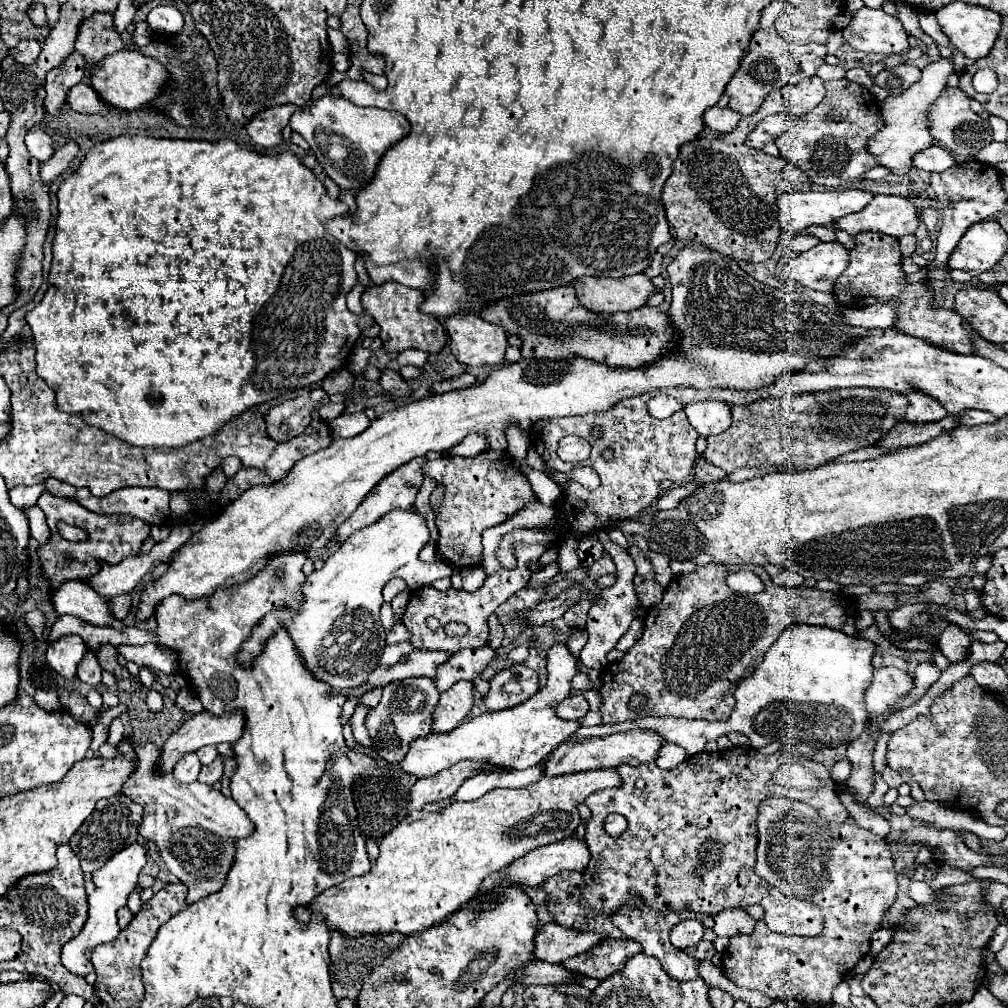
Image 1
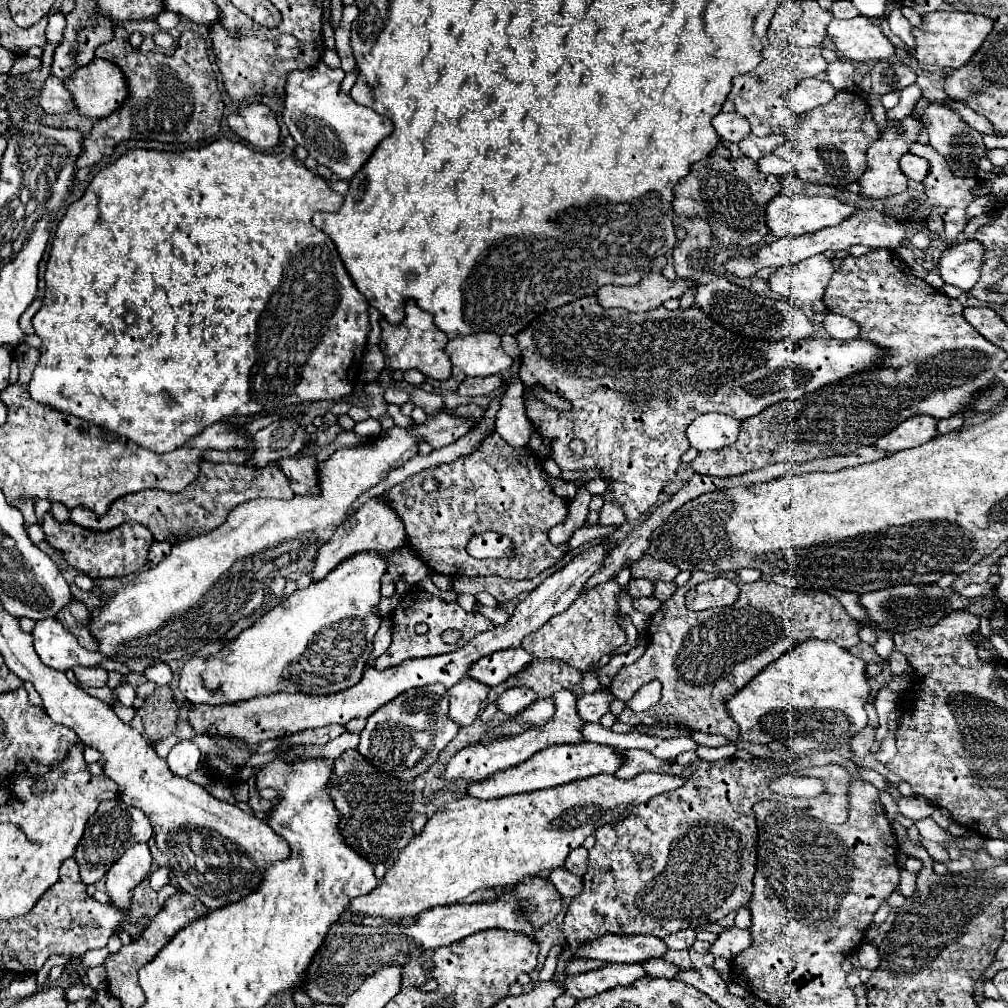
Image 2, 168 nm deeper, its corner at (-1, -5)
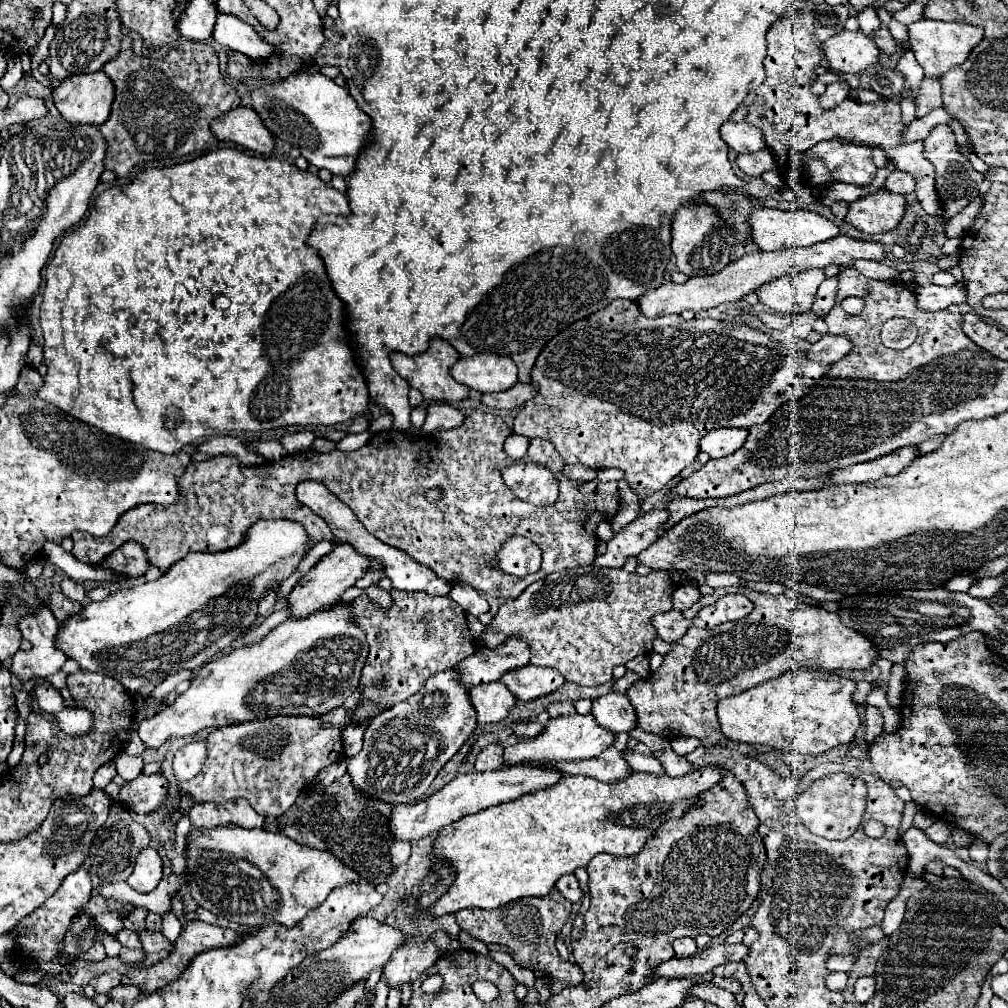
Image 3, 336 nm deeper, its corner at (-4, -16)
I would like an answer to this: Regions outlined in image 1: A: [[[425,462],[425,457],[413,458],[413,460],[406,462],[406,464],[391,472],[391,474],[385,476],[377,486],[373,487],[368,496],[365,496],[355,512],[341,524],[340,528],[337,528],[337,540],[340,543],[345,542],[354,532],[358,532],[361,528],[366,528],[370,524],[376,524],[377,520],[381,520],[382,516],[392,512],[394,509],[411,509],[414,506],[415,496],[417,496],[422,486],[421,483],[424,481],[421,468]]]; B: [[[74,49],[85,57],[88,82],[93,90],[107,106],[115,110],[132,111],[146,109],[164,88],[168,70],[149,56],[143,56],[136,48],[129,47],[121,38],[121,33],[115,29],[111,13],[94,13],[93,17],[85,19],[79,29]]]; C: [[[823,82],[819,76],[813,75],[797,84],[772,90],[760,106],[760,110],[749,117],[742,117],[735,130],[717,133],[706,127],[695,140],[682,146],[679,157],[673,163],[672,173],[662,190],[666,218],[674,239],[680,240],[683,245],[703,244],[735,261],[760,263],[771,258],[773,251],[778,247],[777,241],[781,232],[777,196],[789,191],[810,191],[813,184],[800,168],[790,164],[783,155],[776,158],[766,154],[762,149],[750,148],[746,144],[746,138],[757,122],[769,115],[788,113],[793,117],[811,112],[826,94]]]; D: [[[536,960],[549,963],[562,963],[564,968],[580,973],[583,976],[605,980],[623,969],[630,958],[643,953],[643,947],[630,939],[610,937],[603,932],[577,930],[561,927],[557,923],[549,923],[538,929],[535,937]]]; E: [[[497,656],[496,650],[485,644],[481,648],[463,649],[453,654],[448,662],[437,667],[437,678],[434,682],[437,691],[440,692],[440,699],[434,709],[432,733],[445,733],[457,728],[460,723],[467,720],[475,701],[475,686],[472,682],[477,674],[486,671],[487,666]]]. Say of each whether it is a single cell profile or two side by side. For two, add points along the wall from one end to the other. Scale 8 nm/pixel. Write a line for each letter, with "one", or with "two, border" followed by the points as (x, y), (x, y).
A: one
B: two, border (130, 47), (113, 51), (100, 60), (88, 64)
C: one
D: two, border (608, 937), (586, 951), (568, 957), (561, 962)
E: two, border (471, 681), (469, 679), (460, 679), (440, 693)

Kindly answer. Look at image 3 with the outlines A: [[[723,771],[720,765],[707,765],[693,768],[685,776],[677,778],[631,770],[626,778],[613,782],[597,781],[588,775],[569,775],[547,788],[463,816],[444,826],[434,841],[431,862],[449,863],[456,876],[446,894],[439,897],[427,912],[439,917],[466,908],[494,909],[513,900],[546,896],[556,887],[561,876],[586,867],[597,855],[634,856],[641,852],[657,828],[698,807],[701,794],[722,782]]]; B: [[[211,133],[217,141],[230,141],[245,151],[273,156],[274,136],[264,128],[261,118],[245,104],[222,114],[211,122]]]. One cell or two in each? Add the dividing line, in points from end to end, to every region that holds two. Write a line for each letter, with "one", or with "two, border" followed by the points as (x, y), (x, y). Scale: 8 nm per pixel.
A: one
B: one

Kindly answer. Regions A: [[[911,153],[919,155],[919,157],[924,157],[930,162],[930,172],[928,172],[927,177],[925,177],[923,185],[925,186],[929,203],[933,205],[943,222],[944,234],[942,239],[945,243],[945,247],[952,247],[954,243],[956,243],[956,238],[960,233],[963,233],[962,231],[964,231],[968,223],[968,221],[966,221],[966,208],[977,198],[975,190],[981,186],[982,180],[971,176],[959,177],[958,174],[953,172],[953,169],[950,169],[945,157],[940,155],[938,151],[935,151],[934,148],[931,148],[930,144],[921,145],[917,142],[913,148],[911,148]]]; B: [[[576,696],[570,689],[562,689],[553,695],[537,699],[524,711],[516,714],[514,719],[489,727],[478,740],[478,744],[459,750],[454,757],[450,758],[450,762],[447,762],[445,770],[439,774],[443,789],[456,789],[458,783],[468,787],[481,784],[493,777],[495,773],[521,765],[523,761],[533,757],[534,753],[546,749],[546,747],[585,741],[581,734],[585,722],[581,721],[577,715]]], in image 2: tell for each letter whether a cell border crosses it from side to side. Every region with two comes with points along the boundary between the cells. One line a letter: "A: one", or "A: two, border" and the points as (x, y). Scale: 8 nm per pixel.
A: one
B: two, border (553, 695), (555, 712), (553, 718), (545, 725), (490, 744), (478, 743)

